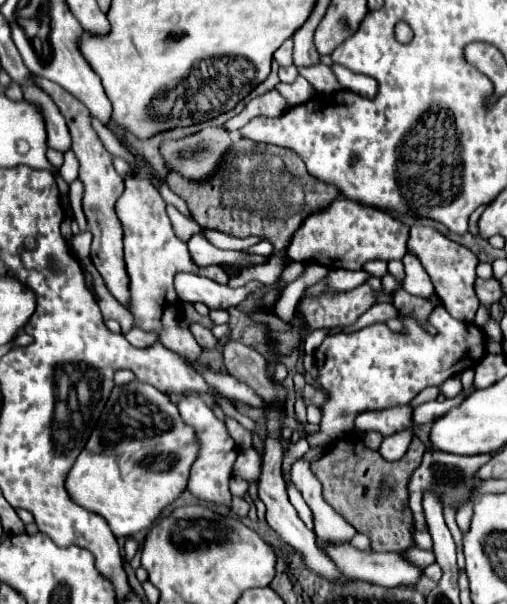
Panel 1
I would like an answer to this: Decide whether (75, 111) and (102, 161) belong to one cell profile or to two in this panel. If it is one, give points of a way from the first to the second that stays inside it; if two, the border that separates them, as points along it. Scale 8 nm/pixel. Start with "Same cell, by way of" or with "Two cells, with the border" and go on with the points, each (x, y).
Same cell, by way of (87, 137)

